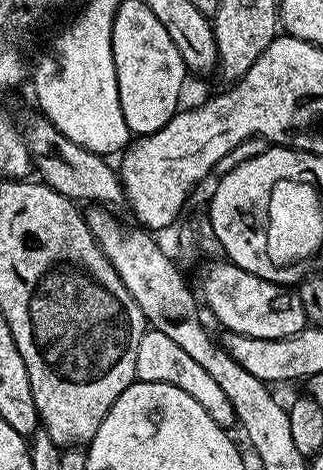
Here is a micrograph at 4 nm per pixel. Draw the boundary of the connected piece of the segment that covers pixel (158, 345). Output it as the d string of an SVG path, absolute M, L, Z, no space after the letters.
M154 330L143 333L137 346L135 374L145 382L165 382L169 386L177 386L177 390L185 390L185 394L189 394L189 398L193 398L193 402L197 402L197 406L201 406L201 410L205 410L205 414L209 414L209 418L213 418L213 422L217 422L217 426L224 430L236 426L235 411L229 398L225 398L225 390L221 390L217 381L198 362L193 362L193 358L189 358L189 354L185 354L185 350L181 350L181 346L177 346L177 342L171 341L166 334Z

